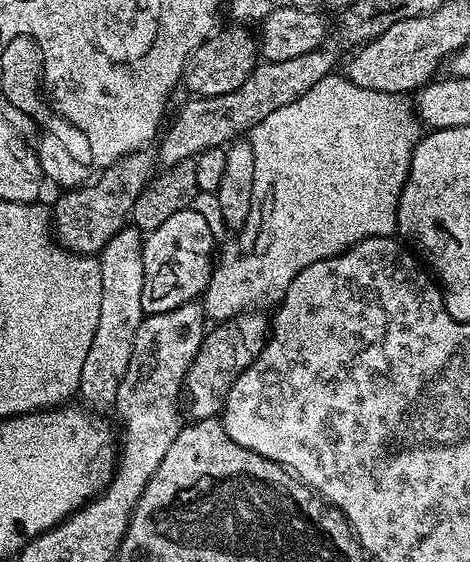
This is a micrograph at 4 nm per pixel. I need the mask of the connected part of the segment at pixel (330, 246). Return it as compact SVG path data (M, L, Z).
M333 72L314 84L305 95L299 96L292 104L278 108L251 129L250 141L254 150L254 186L253 199L250 200L250 212L246 216L243 226L235 231L236 239L226 243L221 254L219 251L212 277L209 278L208 286L202 295L207 317L213 323L227 323L229 320L235 319L237 315L243 315L245 312L259 307L256 305L263 298L270 297L271 294L283 295L294 280L294 276L298 276L298 272L302 272L302 268L306 268L318 260L333 258L335 254L349 250L354 244L367 238L382 238L397 233L396 212L390 212L390 216L388 216L388 182L396 182L396 178L400 178L401 184L405 185L412 162L388 162L388 97L390 95L390 92L355 86L349 78Z

